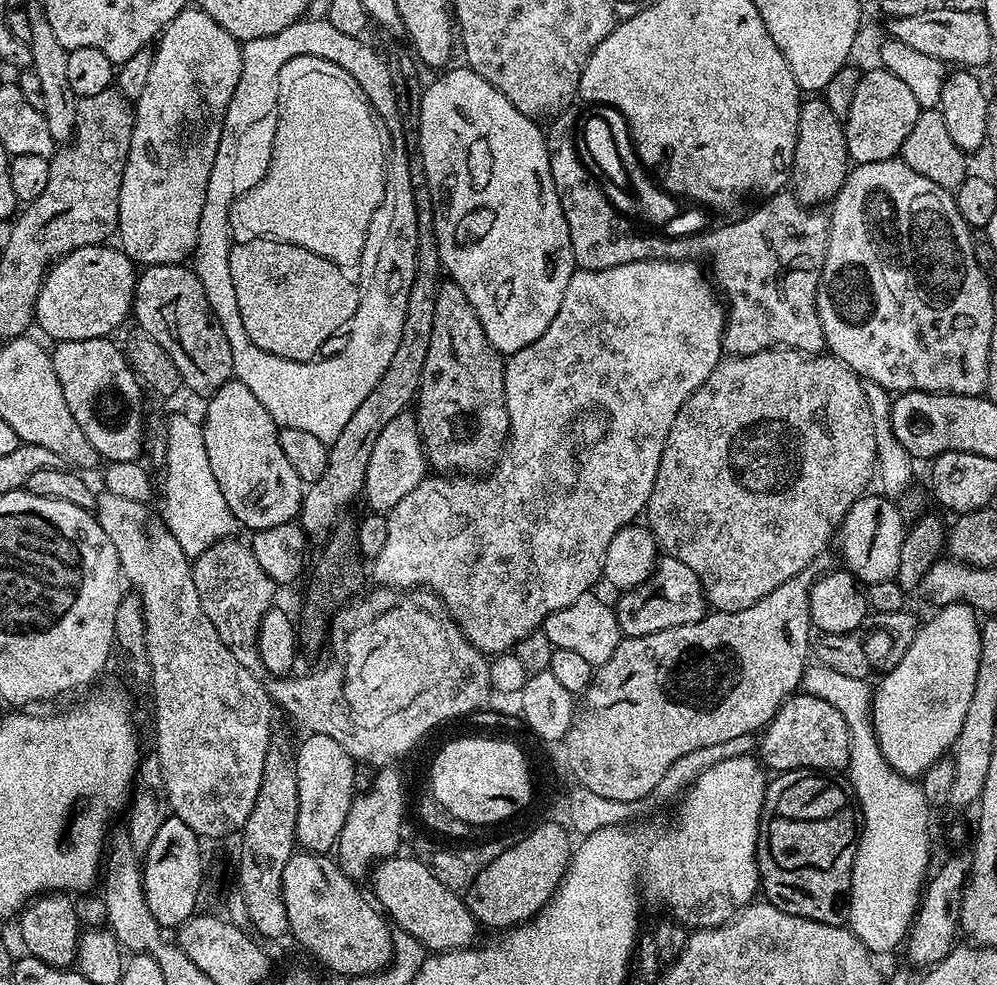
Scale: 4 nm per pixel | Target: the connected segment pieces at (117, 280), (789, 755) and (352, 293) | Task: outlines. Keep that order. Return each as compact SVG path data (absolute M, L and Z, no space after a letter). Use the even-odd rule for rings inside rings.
M104 244L82 246L66 254L48 269L40 293L36 299L35 323L52 339L85 340L86 338L108 338L115 328L124 324L124 319L133 315L132 302L136 298L137 265L119 247L108 248Z
M793 694L774 714L758 740L758 756L765 769L773 773L810 768L814 772L840 774L847 769L850 758L848 723L830 702L807 694Z
M244 238L233 243L230 250L230 279L234 281L234 295L238 298L238 310L242 313L242 326L250 334L250 342L283 360L307 362L317 359L325 351L324 343L351 323L358 310L360 290L345 269L334 262L306 250L302 246L287 244L281 240Z

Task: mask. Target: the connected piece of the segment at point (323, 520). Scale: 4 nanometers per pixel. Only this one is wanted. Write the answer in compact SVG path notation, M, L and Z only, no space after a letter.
M423 170L415 173L412 181L411 189L414 195L415 213L418 221L418 254L415 256L415 272L413 285L410 286L409 301L406 306L406 317L402 326L401 341L398 342L396 353L393 355L393 360L389 363L382 378L378 380L378 385L370 390L370 395L358 406L353 417L349 422L346 422L345 429L338 434L335 442L329 445L327 464L325 473L318 482L310 484L304 493L303 502L300 504L300 514L298 523L303 529L305 535L309 537L320 536L319 538L329 535L332 529L336 526L340 514L338 508L348 505L356 496L364 489L364 482L366 476L366 467L370 462L371 451L374 450L374 445L378 442L379 434L382 434L382 429L390 422L391 418L397 417L402 411L405 411L414 401L416 393L419 392L422 366L425 365L427 351L430 348L431 331L434 330L434 309L437 301L437 286L442 279L443 264L441 256L438 254L438 244L436 231L434 230L434 214L433 214L433 199L430 193L430 184L426 179L426 174Z

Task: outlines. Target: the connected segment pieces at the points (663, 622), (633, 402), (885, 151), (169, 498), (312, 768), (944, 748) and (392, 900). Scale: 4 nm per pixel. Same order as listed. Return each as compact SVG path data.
M661 555L652 570L651 578L637 588L627 589L621 596L624 597L620 601L615 601L614 611L625 637L658 634L658 630L686 626L690 622L698 622L710 611L702 582L698 582L698 574L694 574L686 562L678 562L678 558L673 556Z
M639 260L602 270L576 268L566 286L566 294L562 294L562 306L558 314L554 314L554 322L546 326L542 338L511 353L504 361L508 442L495 468L483 478L473 478L468 474L425 475L424 481L414 486L414 490L410 490L410 494L406 494L406 498L402 498L402 502L398 502L398 506L387 513L386 542L382 542L382 550L378 550L371 561L371 579L373 576L378 583L395 590L427 590L436 593L469 643L485 654L504 652L507 648L508 651L515 649L519 640L537 631L547 616L589 595L595 589L592 587L596 579L601 579L610 538L614 538L618 530L633 523L637 519L636 515L639 512L641 515L648 507L650 490L654 490L654 478L658 474L658 462L662 458L670 426L674 418L678 418L678 410L682 410L686 398L702 387L706 378L710 378L722 359L726 312L706 272L704 277L703 270L691 264L690 260Z
M882 67L863 73L858 90L854 90L854 102L850 102L850 110L842 120L849 161L865 164L899 157L902 142L906 142L906 134L918 122L921 111L914 93L894 74Z
M180 412L172 415L166 424L166 476L164 478L165 527L177 538L178 544L190 558L201 555L220 540L231 539L241 531L241 524L226 503L222 490L211 473L207 457L203 425Z
M317 732L303 738L305 740L298 744L294 752L298 778L296 842L303 851L328 854L340 841L340 831L346 822L346 814L350 814L350 806L357 791L357 765L334 738L326 738L326 734Z
M951 603L919 625L909 646L909 661L920 656L920 684L904 684L902 677L891 677L893 690L900 692L900 760L892 760L892 769L909 778L923 776L937 760L945 759L958 738L958 730L962 730L962 721L974 695L981 621L976 620L978 612L973 605Z
M408 854L389 856L371 869L371 880L371 895L386 913L387 919L399 931L418 938L429 953L451 952L453 948L469 947L475 941L472 939L476 936L478 925L470 914L465 897L442 886L442 882L434 878L422 861Z

